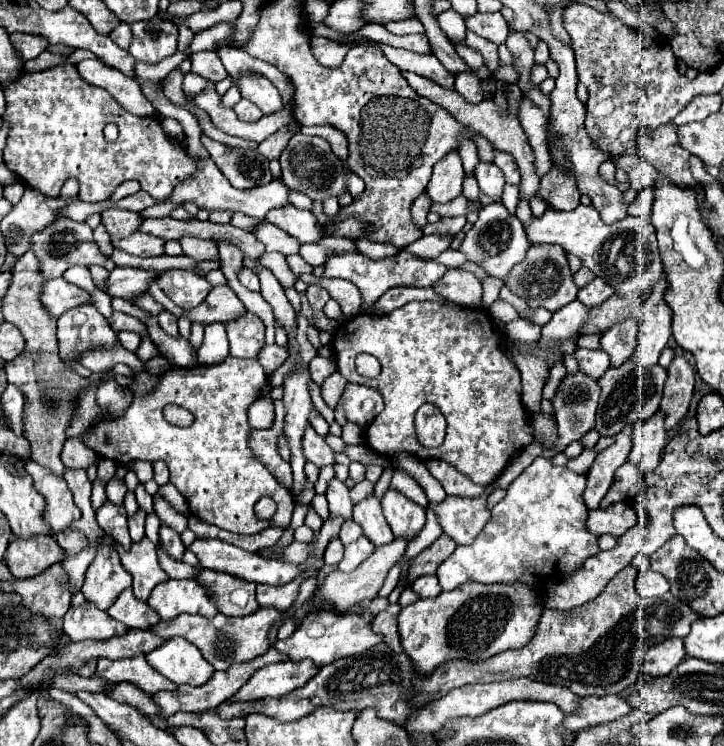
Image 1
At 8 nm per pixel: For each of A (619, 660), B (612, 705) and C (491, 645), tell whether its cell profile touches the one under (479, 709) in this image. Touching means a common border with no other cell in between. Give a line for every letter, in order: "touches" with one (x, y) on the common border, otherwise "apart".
A: touches (495, 681)
B: touches (577, 708)
C: apart

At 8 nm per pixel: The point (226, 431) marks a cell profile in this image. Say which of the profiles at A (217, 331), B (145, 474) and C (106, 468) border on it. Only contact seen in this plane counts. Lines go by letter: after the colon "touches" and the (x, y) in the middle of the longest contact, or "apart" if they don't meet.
A: touches (214, 363)
B: touches (140, 460)
C: touches (109, 459)

